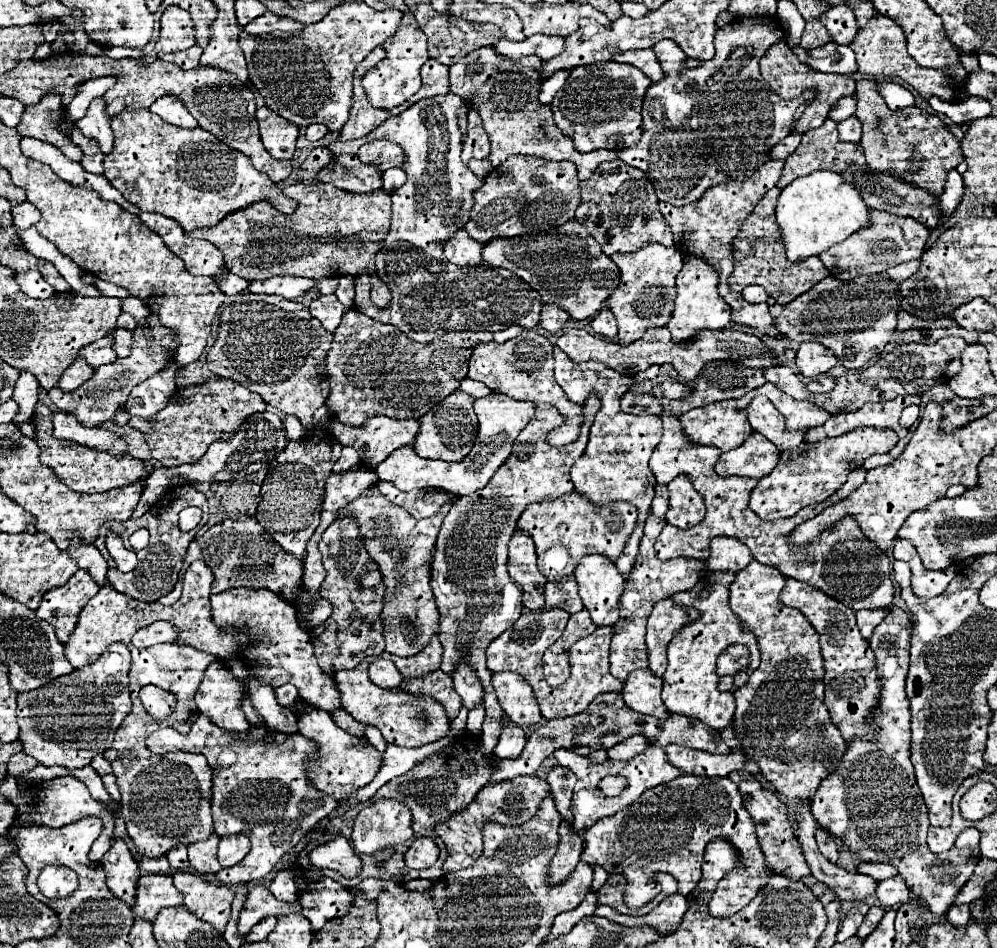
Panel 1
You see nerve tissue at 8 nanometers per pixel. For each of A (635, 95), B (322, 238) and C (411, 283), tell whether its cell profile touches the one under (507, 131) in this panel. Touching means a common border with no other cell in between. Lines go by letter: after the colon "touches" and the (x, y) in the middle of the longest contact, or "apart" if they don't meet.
A: touches (572, 140)
B: apart
C: touches (458, 95)

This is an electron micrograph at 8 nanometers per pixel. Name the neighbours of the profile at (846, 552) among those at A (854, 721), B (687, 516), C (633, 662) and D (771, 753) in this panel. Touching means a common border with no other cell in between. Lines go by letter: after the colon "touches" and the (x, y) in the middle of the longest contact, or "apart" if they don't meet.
A: touches (822, 592)
B: touches (697, 492)
C: touches (654, 547)
D: touches (771, 565)

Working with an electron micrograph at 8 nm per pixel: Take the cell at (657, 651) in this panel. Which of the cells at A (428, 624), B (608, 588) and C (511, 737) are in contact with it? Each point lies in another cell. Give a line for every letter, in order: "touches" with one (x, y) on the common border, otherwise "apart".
A: apart
B: apart
C: apart

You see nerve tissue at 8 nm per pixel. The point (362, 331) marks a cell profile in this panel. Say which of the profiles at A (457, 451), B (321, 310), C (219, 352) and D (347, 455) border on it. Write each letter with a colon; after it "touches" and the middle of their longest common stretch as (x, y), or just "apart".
A: touches (437, 403)
B: touches (341, 319)
C: touches (326, 370)
D: apart

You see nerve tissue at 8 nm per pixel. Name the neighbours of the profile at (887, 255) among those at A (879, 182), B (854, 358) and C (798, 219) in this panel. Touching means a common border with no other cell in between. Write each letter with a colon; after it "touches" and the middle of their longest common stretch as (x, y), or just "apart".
A: touches (902, 216)
B: touches (856, 276)
C: touches (851, 233)

